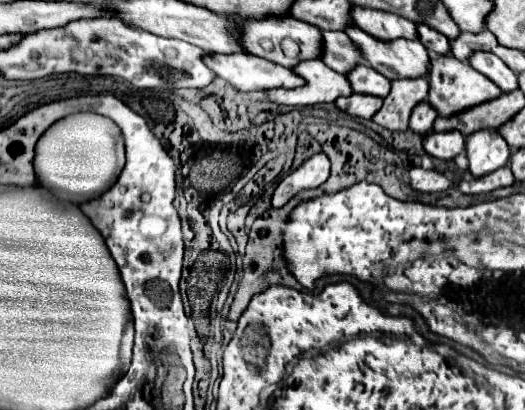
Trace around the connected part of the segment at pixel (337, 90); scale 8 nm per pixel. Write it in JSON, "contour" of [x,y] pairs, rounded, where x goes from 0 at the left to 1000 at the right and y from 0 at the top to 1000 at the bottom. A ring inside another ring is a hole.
{"contour":[[[581,146],[577,156],[566,156],[554,171],[566,185],[577,185],[581,205],[558,220],[501,220],[501,234],[512,249],[531,259],[577,263],[596,254],[638,249],[646,234],[665,234],[672,224],[661,190],[646,185],[646,176],[630,176],[630,166],[623,166],[611,146]]]}

